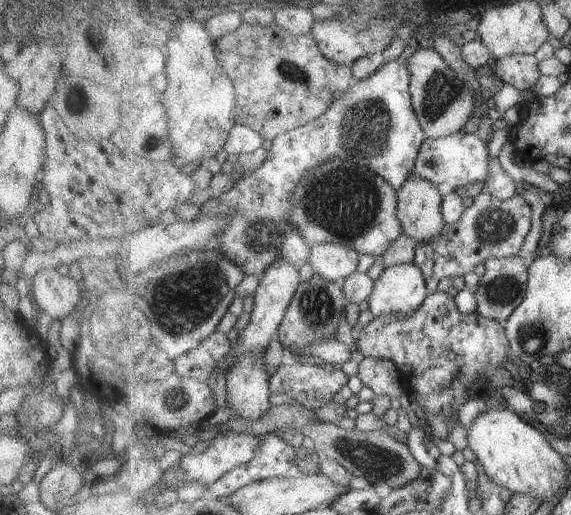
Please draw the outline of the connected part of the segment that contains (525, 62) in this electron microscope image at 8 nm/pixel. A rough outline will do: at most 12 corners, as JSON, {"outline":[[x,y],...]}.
{"outline":[[513,54],[495,61],[507,85],[528,90],[541,77],[537,55]]}

